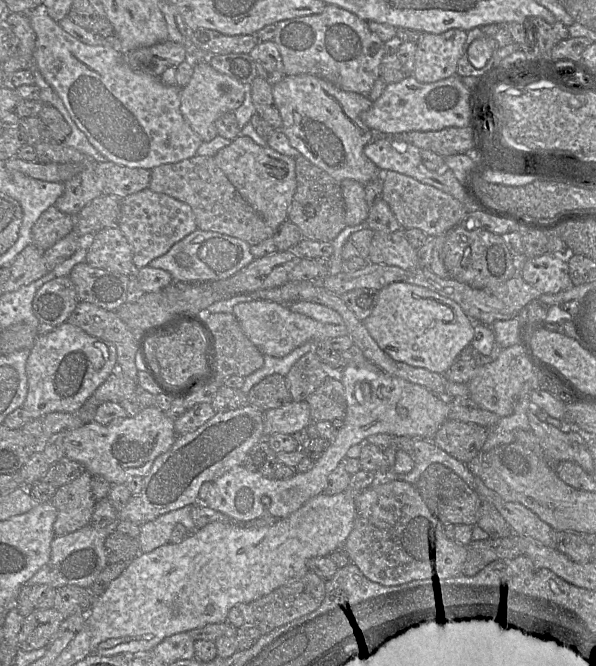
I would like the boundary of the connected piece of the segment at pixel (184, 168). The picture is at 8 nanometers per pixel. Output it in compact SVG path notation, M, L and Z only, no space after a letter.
M195 155L177 163L164 164L151 170L149 189L188 204L197 228L229 235L256 245L272 237L274 230L242 198L237 189L215 163L214 157Z

